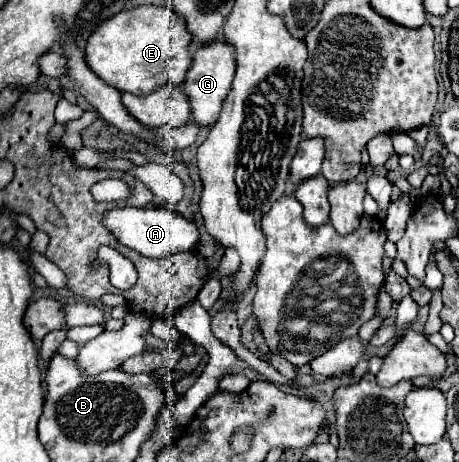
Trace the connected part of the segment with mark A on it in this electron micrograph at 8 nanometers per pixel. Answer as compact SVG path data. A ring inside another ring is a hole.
M158 206L158 208L112 208L104 212L102 224L116 236L118 242L122 242L126 248L146 256L146 258L164 258L174 252L186 252L194 250L200 242L198 228L192 224L192 220L172 212L170 208Z

